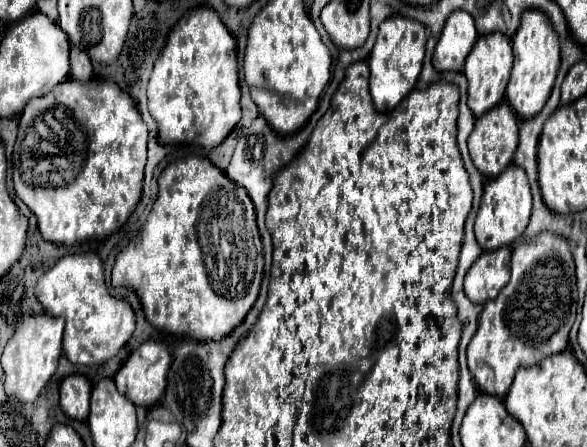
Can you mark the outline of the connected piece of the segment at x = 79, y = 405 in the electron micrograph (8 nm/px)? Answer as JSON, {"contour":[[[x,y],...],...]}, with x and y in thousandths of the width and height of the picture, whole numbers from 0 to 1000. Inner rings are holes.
{"contour":[[[138,837],[114,841],[101,864],[104,913],[114,931],[145,944],[152,926],[152,890],[155,890],[155,855]]]}

